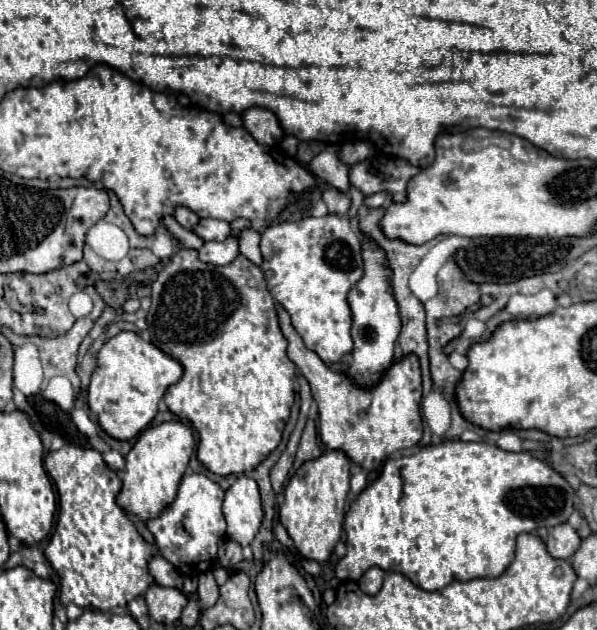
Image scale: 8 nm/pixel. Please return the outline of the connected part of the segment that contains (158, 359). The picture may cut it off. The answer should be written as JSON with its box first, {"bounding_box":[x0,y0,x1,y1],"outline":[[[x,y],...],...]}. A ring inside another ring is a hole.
{"bounding_box":[87,332,183,440],"outline":[[[119,332],[109,338],[97,354],[97,366],[91,374],[87,404],[97,414],[101,428],[117,440],[133,440],[157,414],[159,398],[167,386],[183,374],[179,360],[161,352],[155,344],[145,342],[137,332]]]}

